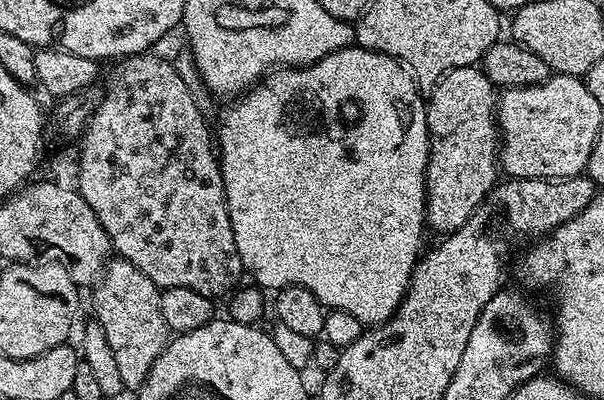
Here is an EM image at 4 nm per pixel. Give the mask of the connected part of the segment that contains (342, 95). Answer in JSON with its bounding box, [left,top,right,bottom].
[216,43,430,327]

